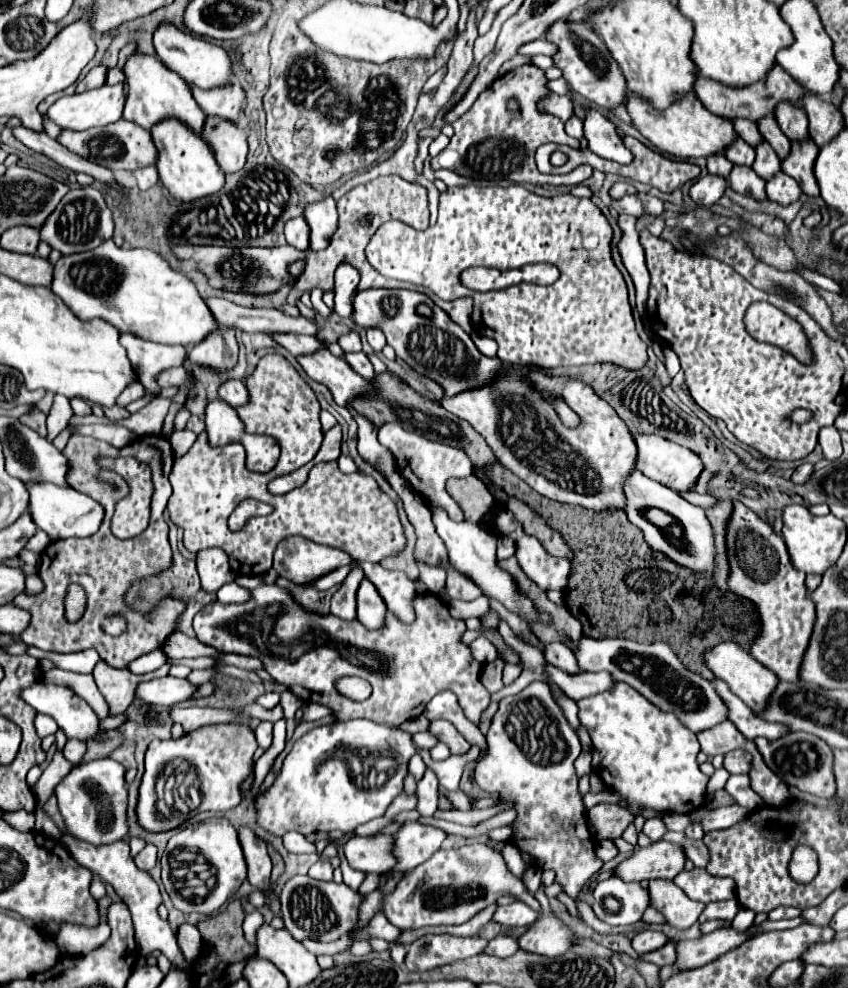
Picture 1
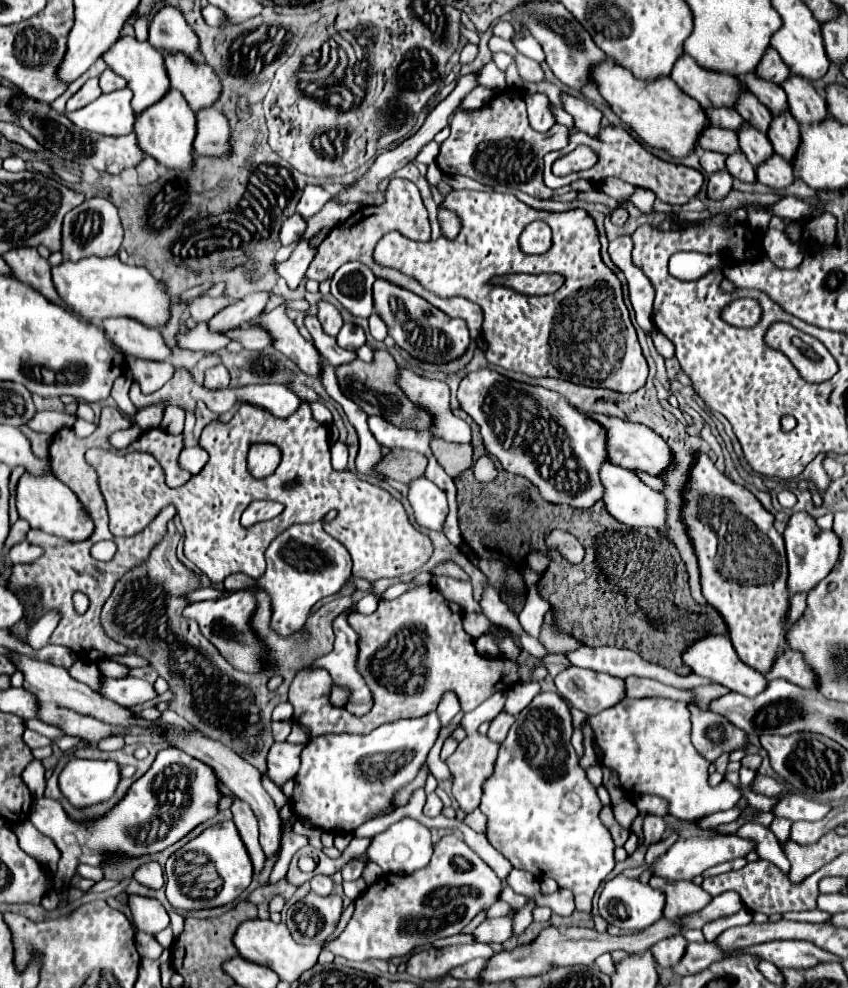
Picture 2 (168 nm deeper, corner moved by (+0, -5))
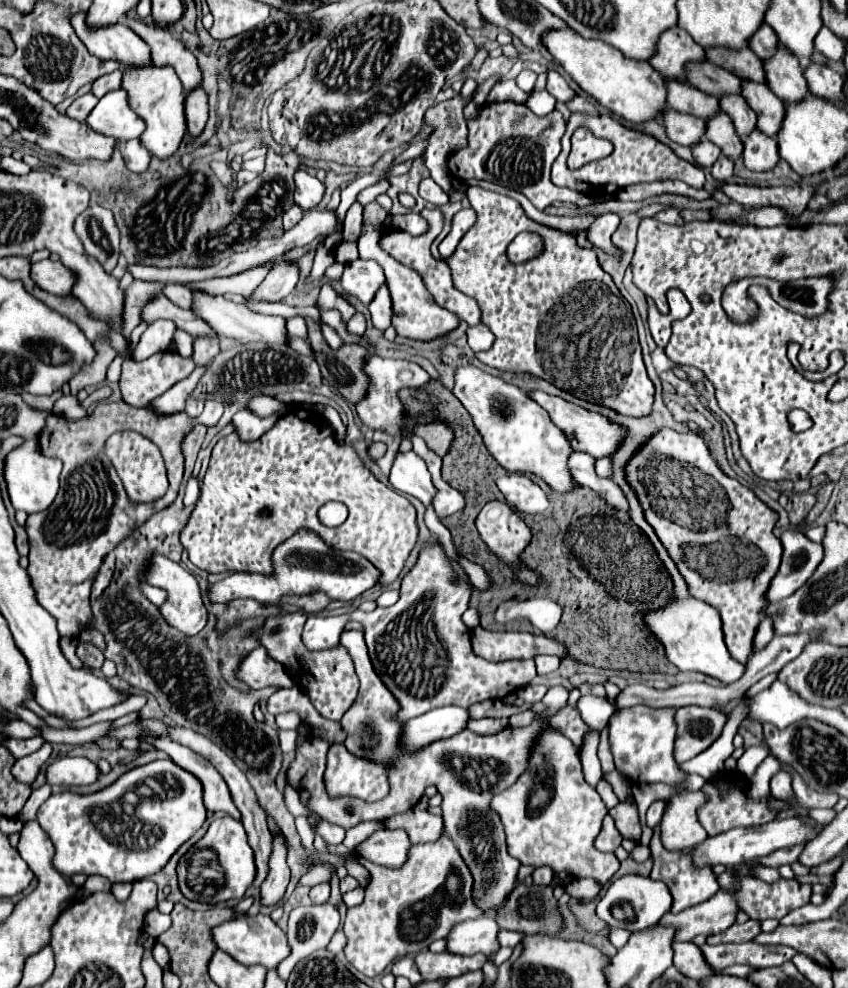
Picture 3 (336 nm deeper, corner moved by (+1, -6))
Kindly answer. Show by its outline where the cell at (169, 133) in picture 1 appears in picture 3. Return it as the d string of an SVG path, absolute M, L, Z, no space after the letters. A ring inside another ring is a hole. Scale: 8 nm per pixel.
M144 65L144 67L126 67L122 73L124 73L122 89L128 93L128 103L146 123L146 131L140 135L142 145L146 145L146 149L160 159L170 157L178 149L186 133L184 89L176 71L166 65L164 67Z

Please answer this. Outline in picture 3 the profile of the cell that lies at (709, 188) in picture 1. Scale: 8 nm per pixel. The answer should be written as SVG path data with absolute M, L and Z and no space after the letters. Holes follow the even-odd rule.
M718 157L718 161L712 165L712 175L720 181L720 183L726 183L732 179L734 175L734 161L730 161L728 157Z

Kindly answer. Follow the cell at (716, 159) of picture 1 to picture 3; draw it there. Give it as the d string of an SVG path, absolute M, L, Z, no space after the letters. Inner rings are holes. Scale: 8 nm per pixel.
M700 141L698 145L692 145L692 155L700 167L712 167L714 161L720 157L720 149L710 141Z

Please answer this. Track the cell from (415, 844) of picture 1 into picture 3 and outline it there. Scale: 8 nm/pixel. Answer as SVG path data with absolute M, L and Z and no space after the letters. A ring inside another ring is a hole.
M378 829L370 839L356 847L356 853L372 863L396 869L408 857L410 839L404 829Z

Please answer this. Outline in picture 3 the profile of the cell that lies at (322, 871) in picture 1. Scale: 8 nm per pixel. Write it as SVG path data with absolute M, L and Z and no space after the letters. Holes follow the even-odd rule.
M330 883L314 885L310 891L310 899L312 899L312 903L326 903L330 899Z

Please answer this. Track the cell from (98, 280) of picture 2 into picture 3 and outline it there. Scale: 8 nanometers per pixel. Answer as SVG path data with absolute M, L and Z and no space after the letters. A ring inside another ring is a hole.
M50 259L32 263L32 281L36 281L36 285L52 295L68 295L72 293L72 285L74 285L74 275L62 265L62 263L54 263Z

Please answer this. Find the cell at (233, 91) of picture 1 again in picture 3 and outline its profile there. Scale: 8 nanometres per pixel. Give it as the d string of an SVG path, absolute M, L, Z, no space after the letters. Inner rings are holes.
M126 17L126 23L136 35L140 35L150 45L150 55L152 55L154 65L174 67L186 93L200 85L202 73L196 63L196 57L184 47L184 43L180 43L176 37L172 37L172 33L168 29L150 27L144 21L136 21L130 17Z

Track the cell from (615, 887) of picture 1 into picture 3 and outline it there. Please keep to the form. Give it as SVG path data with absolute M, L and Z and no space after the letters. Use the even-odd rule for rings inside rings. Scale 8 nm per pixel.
M624 875L610 885L606 895L600 899L596 911L598 911L598 917L604 919L612 927L622 927L628 931L642 931L642 929L654 927L662 919L662 915L670 911L670 907L672 907L672 895L662 881L654 881L654 879L642 877L642 875ZM626 905L632 909L632 917L630 919L614 917L614 909L616 907L624 909Z

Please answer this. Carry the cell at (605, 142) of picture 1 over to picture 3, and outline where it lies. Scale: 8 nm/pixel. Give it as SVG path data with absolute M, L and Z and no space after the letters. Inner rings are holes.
M548 69L548 81L546 81L546 91L556 97L558 101L566 103L574 97L574 91L568 87L568 83L562 79L562 75L554 69Z

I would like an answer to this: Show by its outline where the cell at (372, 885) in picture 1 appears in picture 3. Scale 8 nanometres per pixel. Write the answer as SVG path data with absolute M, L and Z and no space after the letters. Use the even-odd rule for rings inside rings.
M240 915L230 921L224 921L222 925L216 925L212 929L212 939L218 949L228 953L232 959L236 959L242 965L264 965L268 969L278 967L278 963L288 957L290 947L286 941L286 933L268 917L268 915Z

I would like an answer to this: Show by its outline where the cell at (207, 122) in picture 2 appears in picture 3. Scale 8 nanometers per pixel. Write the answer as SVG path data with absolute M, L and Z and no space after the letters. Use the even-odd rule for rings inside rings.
M202 87L192 89L186 93L184 101L184 113L186 113L186 129L192 137L198 137L208 121L208 97Z

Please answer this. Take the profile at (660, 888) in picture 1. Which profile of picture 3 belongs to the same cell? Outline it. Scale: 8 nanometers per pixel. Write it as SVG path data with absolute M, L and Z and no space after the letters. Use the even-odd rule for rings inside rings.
M660 824L654 829L654 837L650 841L650 851L652 851L652 859L654 859L654 869L650 873L650 879L658 879L658 881L664 881L668 885L668 889L670 889L670 893L674 897L674 903L672 903L672 911L674 913L680 913L682 909L688 909L692 905L698 905L698 903L708 901L720 889L718 879L716 879L712 867L694 869L694 865L690 865L690 855L688 853L668 851L662 845Z

